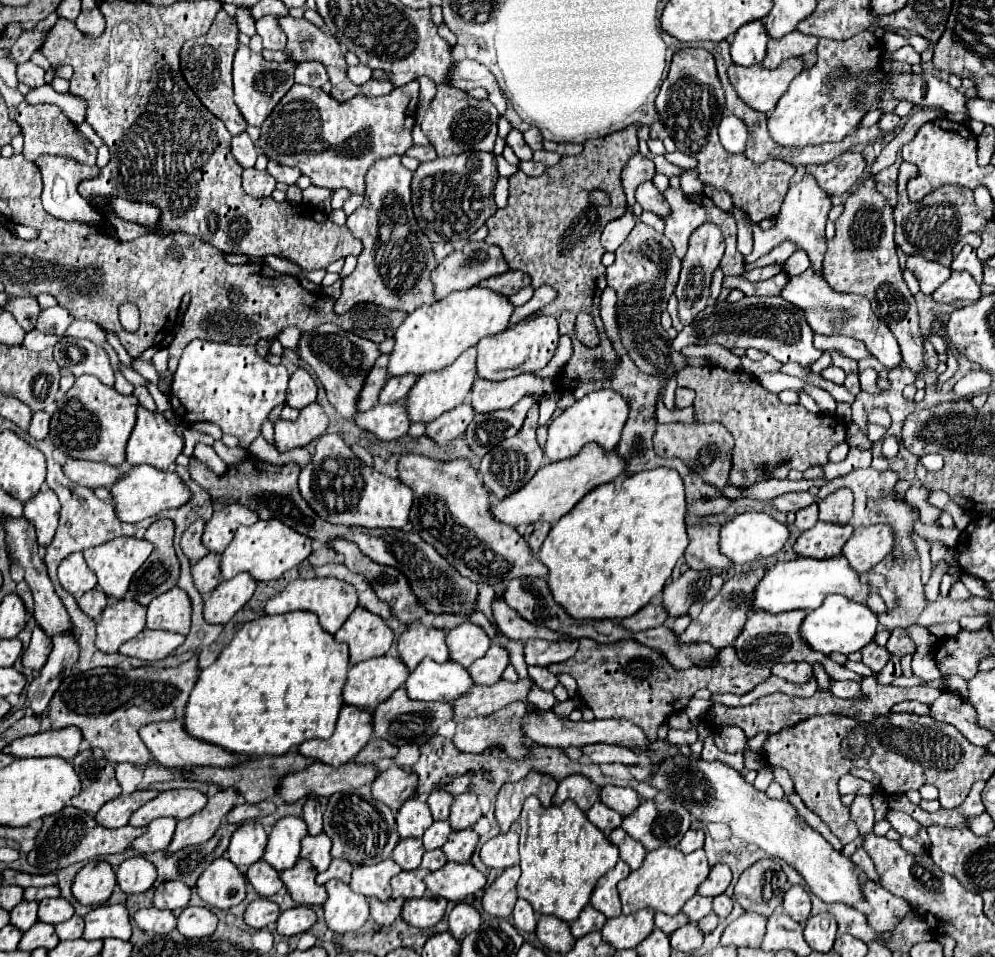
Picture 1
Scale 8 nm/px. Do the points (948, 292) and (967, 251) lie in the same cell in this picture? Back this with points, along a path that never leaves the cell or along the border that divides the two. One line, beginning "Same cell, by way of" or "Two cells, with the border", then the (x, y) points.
Two cells, with the border (951, 271), (968, 272), (968, 274), (971, 274), (972, 278), (975, 278), (975, 281), (979, 284)

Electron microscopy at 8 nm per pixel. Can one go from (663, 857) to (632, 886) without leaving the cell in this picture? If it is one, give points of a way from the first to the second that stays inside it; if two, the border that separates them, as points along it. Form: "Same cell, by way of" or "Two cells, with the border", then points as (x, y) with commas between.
Same cell, by way of (648, 874)

